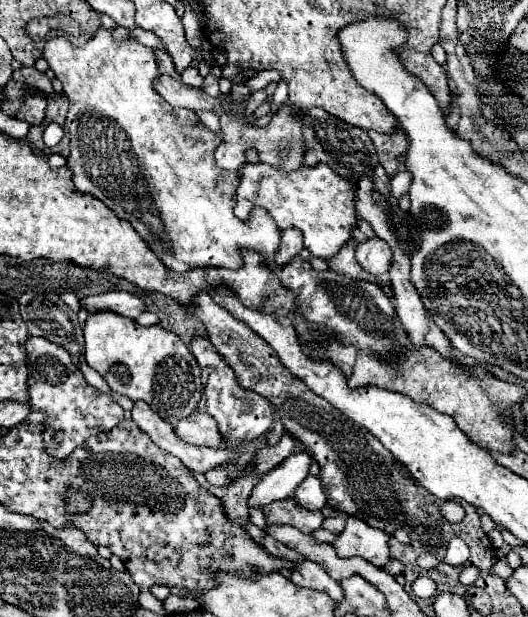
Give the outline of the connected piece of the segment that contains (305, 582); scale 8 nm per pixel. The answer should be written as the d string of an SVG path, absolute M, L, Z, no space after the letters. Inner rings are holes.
M301 561L297 565L297 571L291 571L291 581L297 587L307 587L307 589L315 589L315 591L323 591L327 593L333 601L341 601L341 587L337 581L333 581L327 571L323 567L317 567L317 563L313 561Z

